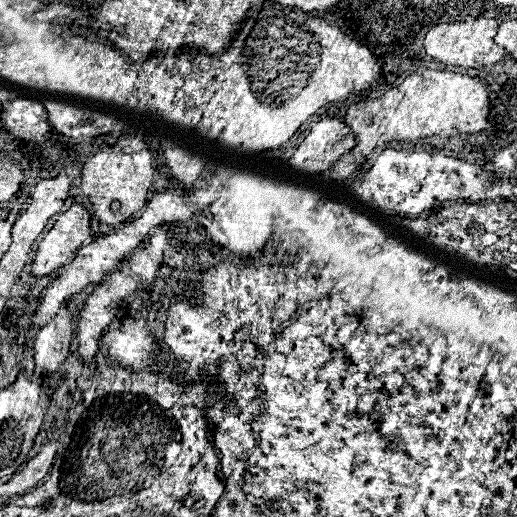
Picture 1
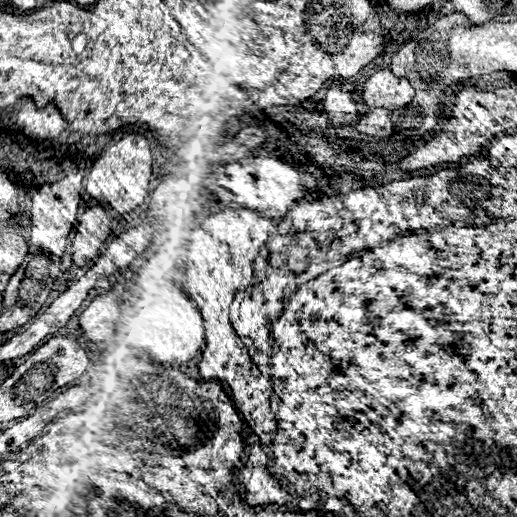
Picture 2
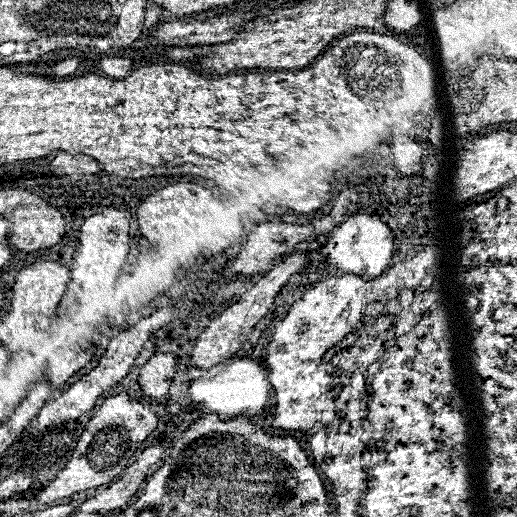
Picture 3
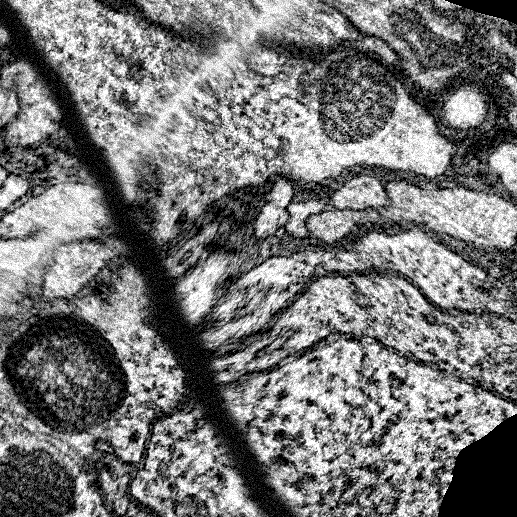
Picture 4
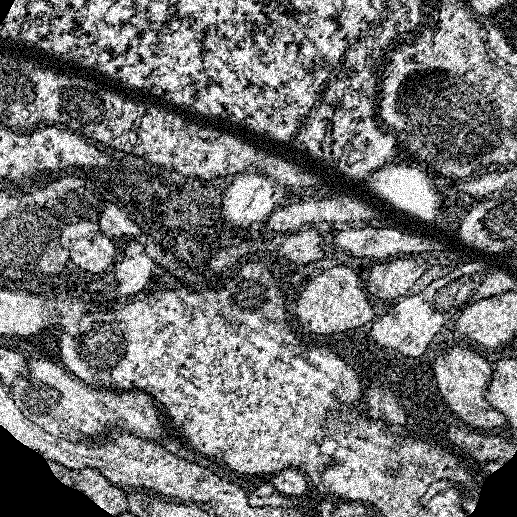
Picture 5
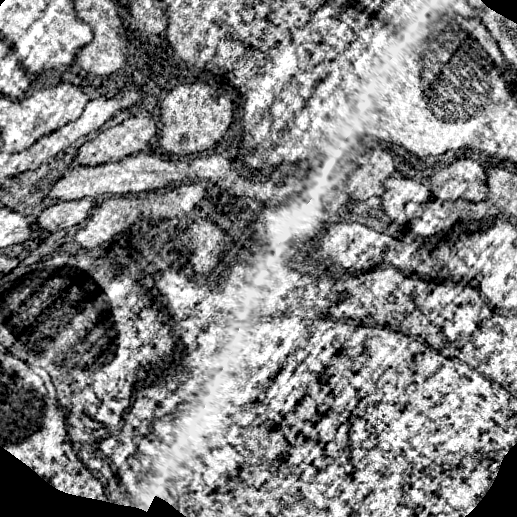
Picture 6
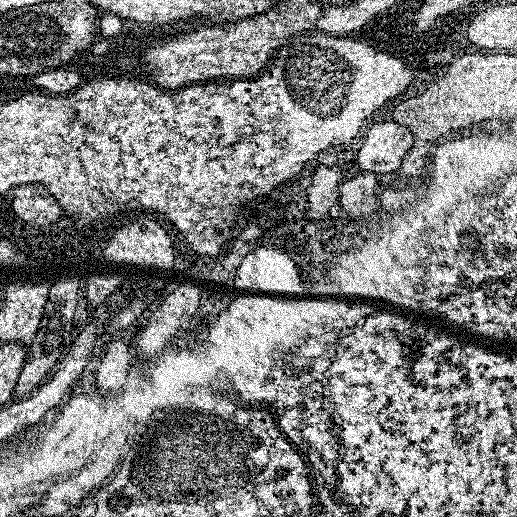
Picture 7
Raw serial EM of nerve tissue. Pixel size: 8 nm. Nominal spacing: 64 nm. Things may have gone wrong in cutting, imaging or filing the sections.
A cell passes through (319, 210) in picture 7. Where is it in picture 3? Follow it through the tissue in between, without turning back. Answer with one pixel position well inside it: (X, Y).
(407, 154)

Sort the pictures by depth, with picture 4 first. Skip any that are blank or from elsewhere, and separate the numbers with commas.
4, 6, 1, 7, 3, 2, 5

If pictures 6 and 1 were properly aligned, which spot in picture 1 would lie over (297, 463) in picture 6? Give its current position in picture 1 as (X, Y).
(400, 435)

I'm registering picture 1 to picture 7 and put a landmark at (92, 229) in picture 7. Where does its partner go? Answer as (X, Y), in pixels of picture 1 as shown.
(76, 143)

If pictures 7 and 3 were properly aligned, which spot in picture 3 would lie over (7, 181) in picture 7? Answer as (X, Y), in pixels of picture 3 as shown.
(52, 146)

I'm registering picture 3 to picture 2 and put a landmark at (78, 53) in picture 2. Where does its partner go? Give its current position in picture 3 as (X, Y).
(106, 117)

